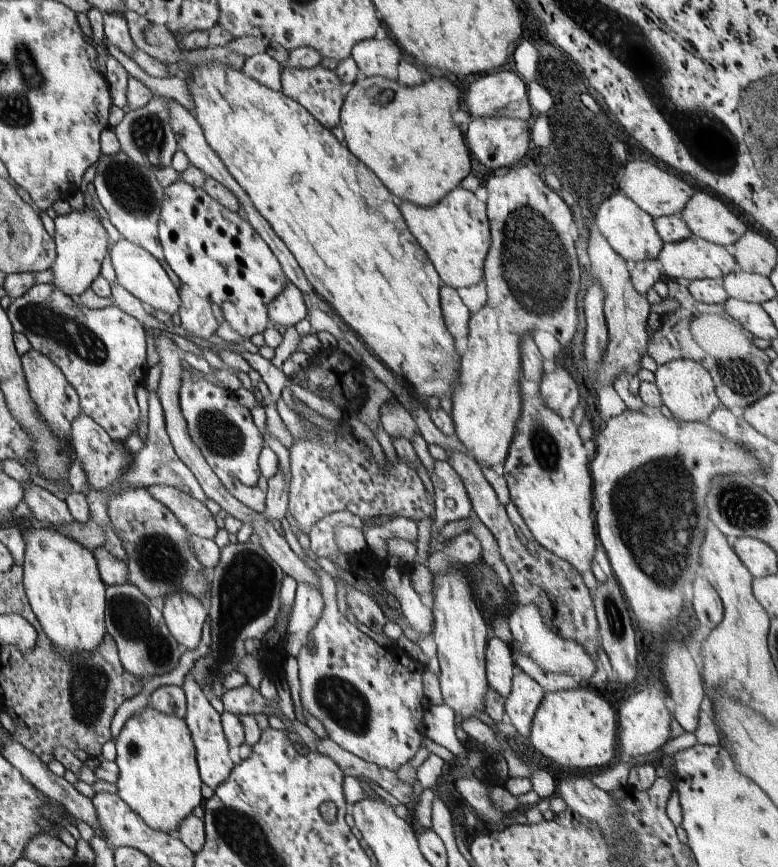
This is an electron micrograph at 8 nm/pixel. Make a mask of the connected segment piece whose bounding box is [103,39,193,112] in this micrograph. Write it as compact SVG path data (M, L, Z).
M104 39L104 47L108 54L120 62L121 66L127 71L129 76L142 82L154 97L165 97L177 101L185 110L191 112L193 100L188 89L187 82L179 77L153 77L144 72L138 64L132 61L129 56L122 54L110 40Z

